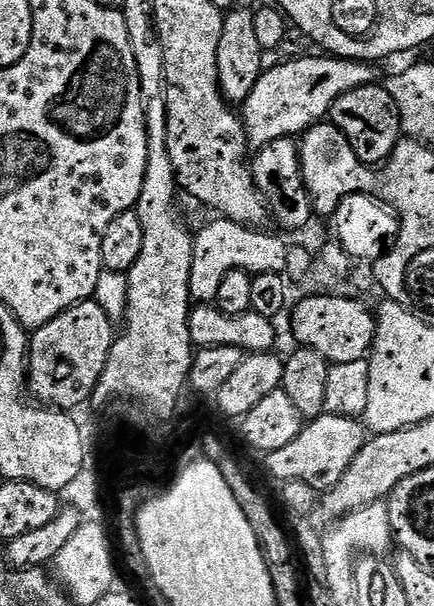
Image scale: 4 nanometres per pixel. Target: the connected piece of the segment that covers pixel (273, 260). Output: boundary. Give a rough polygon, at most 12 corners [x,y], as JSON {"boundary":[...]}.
{"boundary":[[217,217],[195,233],[190,297],[234,269],[285,273],[287,241]]}

